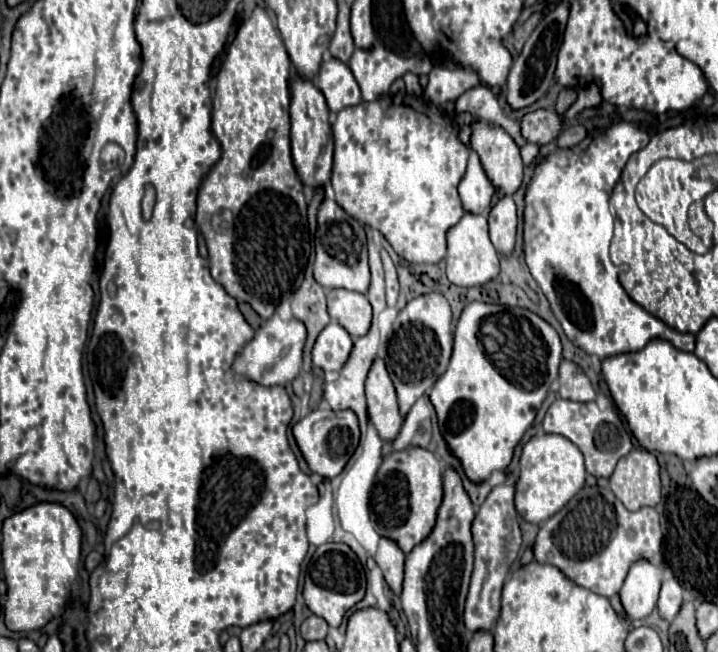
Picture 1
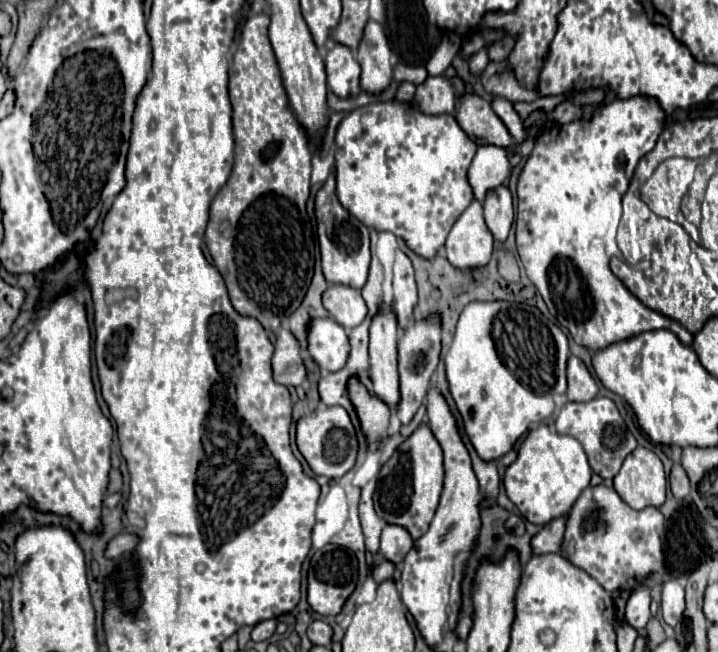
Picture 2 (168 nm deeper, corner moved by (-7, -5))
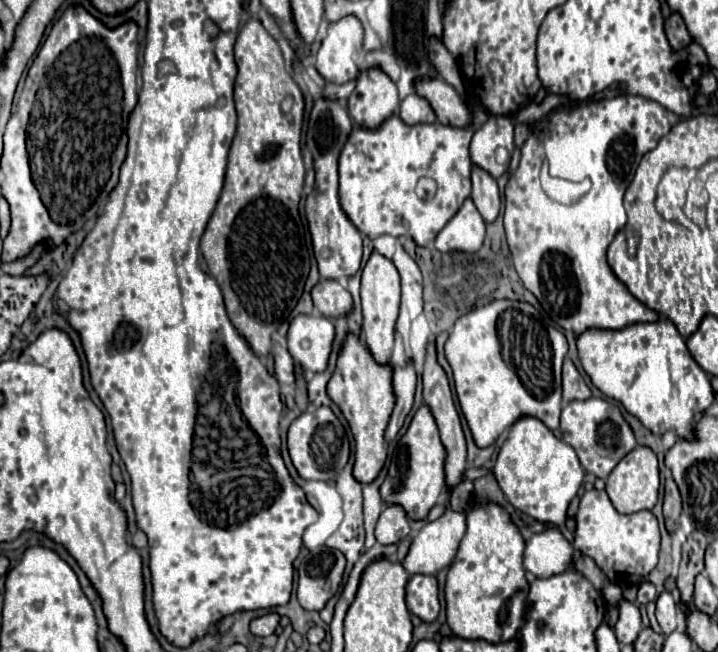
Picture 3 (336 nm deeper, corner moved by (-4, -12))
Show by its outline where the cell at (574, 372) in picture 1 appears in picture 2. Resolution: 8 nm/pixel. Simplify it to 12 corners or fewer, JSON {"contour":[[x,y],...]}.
{"contour":[[568,359],[568,401],[584,403],[598,395],[586,365]]}

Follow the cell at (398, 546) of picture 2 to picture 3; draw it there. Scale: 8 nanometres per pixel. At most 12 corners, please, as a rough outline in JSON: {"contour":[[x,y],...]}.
{"contour":[[397,504],[377,520],[377,542],[395,544],[411,534],[409,518]]}

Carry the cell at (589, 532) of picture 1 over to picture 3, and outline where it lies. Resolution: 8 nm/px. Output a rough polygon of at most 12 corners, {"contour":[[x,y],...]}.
{"contour":[[587,490],[573,546],[619,584],[647,580],[660,531]]}

